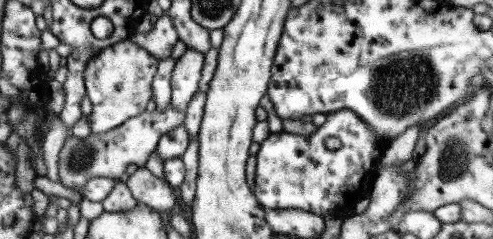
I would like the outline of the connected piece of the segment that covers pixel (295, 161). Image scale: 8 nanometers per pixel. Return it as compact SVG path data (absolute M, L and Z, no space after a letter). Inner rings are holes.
M341 109L340 111L335 111L334 113L327 114L325 122L318 126L318 129L315 133L312 133L309 136L291 134L285 131L270 133L270 135L259 145L259 150L257 155L257 164L256 164L256 177L254 182L254 195L259 201L260 205L264 209L270 208L275 210L286 210L286 209L303 209L304 211L309 211L310 213L316 213L318 215L328 215L328 213L335 213L341 218L350 216L353 213L353 207L356 205L356 202L359 199L368 196L370 189L372 188L372 183L375 181L377 169L377 163L380 161L380 158L384 155L386 149L391 144L392 141L386 138L381 138L374 130L371 130L370 125L366 122L363 122L359 115L356 115L351 109ZM326 137L338 137L341 141L340 149L336 151L330 151L326 149L324 140Z

